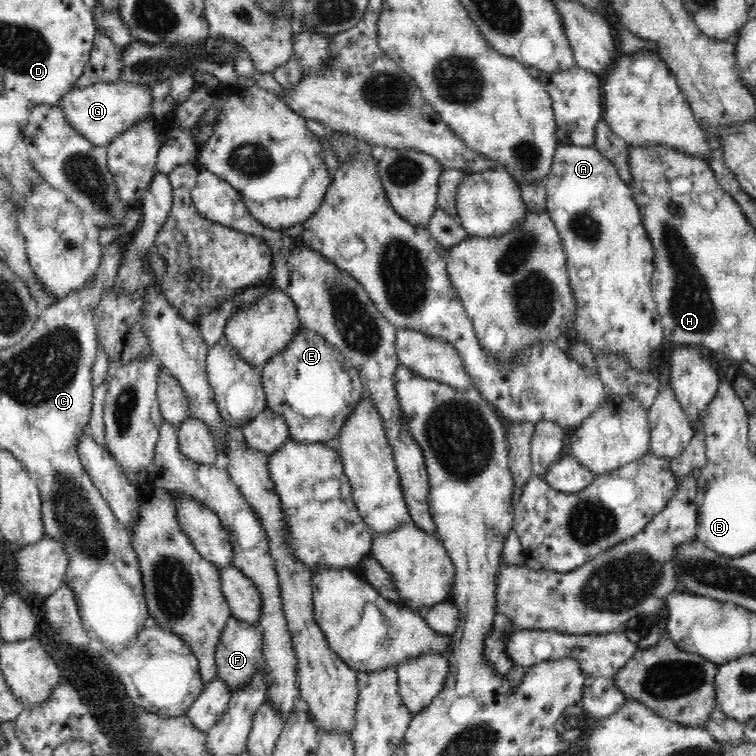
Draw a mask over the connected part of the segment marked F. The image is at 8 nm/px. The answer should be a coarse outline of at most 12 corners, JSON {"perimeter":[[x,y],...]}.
{"perimeter":[[230,617],[218,644],[217,678],[231,692],[262,666],[258,624]]}

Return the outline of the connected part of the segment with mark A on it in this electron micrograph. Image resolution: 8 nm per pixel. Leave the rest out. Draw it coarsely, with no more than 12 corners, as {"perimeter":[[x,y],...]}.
{"perimeter":[[559,144],[576,338],[650,372],[654,247],[616,167]]}

